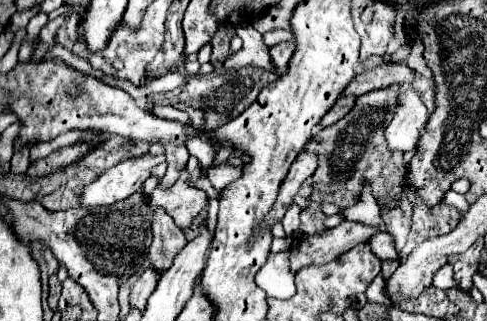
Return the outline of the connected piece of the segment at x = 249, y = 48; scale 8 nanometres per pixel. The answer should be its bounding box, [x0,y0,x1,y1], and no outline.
[223,24,273,69]

